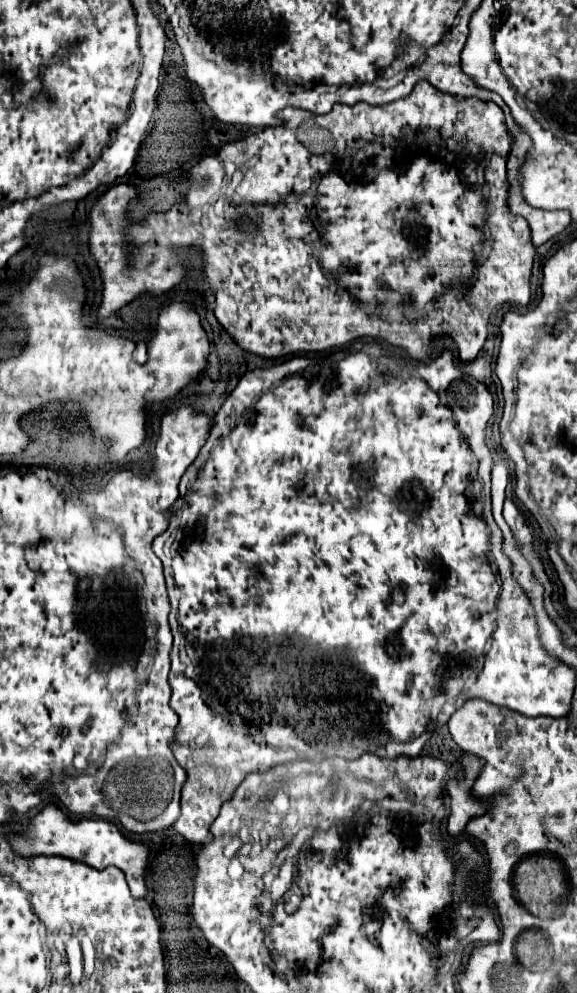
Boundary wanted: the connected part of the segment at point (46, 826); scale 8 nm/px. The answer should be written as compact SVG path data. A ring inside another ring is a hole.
M48 805L44 807L30 823L28 831L16 833L8 837L14 851L18 855L24 857L32 857L32 855L60 855L66 859L74 859L74 861L82 861L94 869L106 869L110 865L118 867L124 871L128 887L132 889L132 895L136 899L146 895L146 883L144 883L144 869L148 863L148 849L140 843L132 843L130 839L126 839L118 827L110 821L104 819L82 819L78 823L72 823L70 819L66 819L66 815L54 807Z

